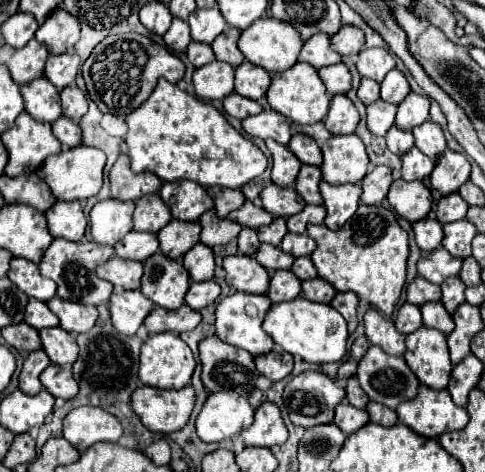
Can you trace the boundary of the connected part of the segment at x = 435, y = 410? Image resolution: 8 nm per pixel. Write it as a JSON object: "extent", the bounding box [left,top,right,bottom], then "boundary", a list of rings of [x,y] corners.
{"extent":[397,385,469,437],"boundary":[[[425,385],[411,401],[403,401],[397,409],[399,421],[423,437],[439,437],[445,431],[459,431],[467,425],[469,415],[465,407],[453,403],[447,389],[435,391]]]}

